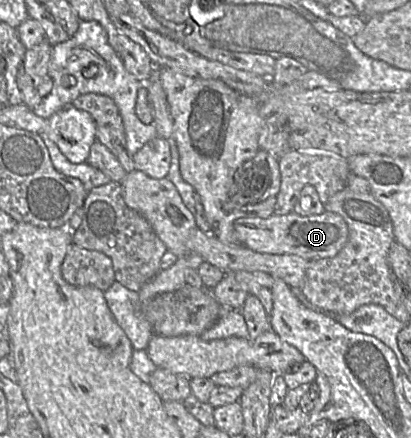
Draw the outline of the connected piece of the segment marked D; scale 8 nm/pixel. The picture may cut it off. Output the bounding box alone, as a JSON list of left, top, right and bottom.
[234,211,348,261]

